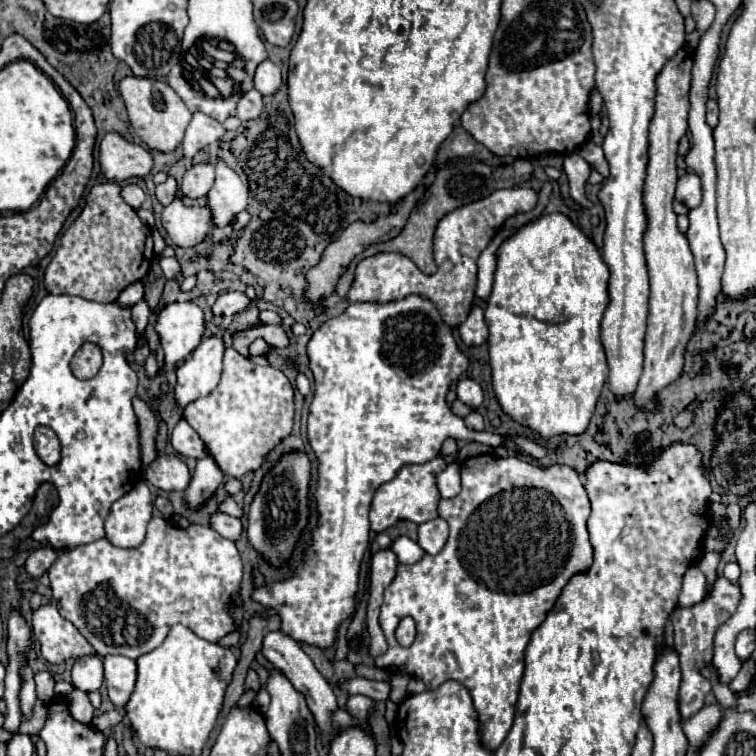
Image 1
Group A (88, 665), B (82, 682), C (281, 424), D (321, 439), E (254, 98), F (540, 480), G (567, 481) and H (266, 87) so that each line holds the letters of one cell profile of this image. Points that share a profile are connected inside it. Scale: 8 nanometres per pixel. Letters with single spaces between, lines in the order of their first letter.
A B
C
D
E
F G
H

